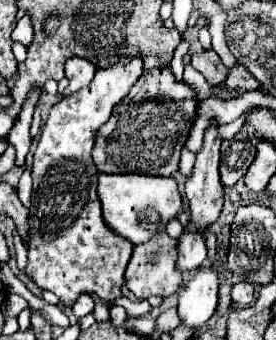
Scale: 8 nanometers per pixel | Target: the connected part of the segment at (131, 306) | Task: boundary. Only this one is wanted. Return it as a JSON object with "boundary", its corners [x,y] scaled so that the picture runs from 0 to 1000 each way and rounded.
{"boundary":[[[431,874],[431,879],[417,885],[417,897],[453,903],[453,915],[460,915],[467,932],[511,932],[511,926],[533,926],[533,921],[554,909],[533,885],[467,885],[467,879],[453,879],[453,874]]]}

